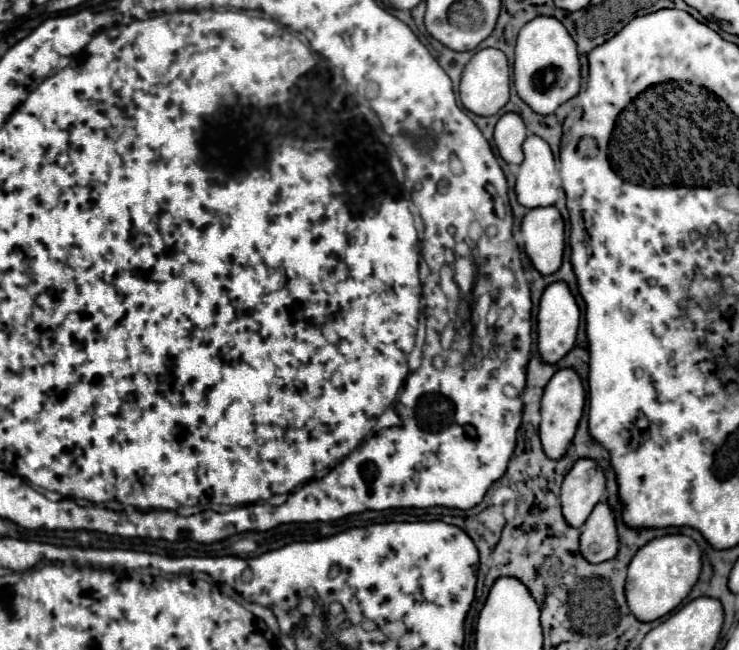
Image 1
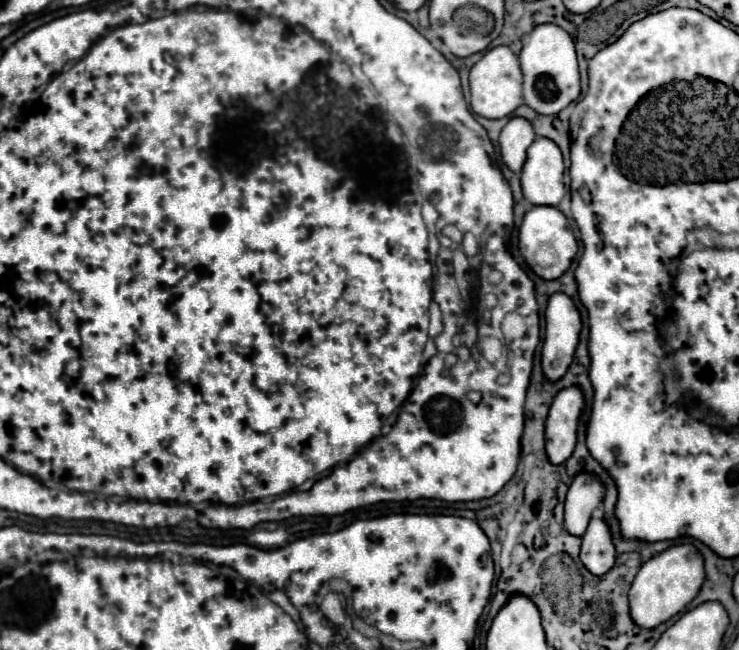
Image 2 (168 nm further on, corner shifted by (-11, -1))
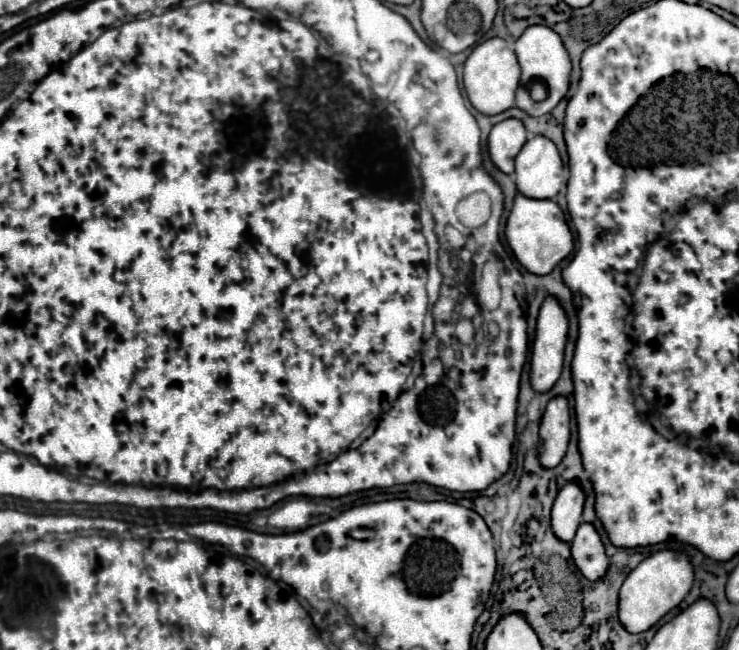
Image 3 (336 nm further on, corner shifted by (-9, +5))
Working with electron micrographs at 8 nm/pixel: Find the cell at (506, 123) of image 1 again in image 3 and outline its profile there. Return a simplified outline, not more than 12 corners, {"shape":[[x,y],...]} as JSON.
{"shape":[[516,118],[498,122],[488,136],[488,154],[498,170],[514,172],[526,142]]}

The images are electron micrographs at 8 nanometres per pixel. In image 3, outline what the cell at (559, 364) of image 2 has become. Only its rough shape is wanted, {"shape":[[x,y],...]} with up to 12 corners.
{"shape":[[558,300],[540,308],[530,384],[548,392],[562,372],[568,320]]}

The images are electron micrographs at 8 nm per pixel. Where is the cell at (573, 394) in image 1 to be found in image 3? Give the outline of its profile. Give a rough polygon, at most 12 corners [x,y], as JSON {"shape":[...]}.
{"shape":[[552,398],[540,422],[538,462],[556,468],[568,448],[566,398]]}

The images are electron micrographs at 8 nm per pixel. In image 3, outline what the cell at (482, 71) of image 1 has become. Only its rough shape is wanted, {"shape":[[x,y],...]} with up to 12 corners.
{"shape":[[484,40],[464,62],[468,100],[486,116],[514,106],[512,46]]}

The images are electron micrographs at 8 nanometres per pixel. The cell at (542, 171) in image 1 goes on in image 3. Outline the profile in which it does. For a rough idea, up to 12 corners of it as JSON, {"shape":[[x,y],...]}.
{"shape":[[546,136],[516,156],[516,186],[528,198],[554,198],[562,158]]}

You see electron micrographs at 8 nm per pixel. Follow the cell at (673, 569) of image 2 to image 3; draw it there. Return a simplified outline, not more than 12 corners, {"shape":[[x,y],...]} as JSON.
{"shape":[[660,550],[620,588],[630,634],[676,608],[694,580],[690,558]]}

